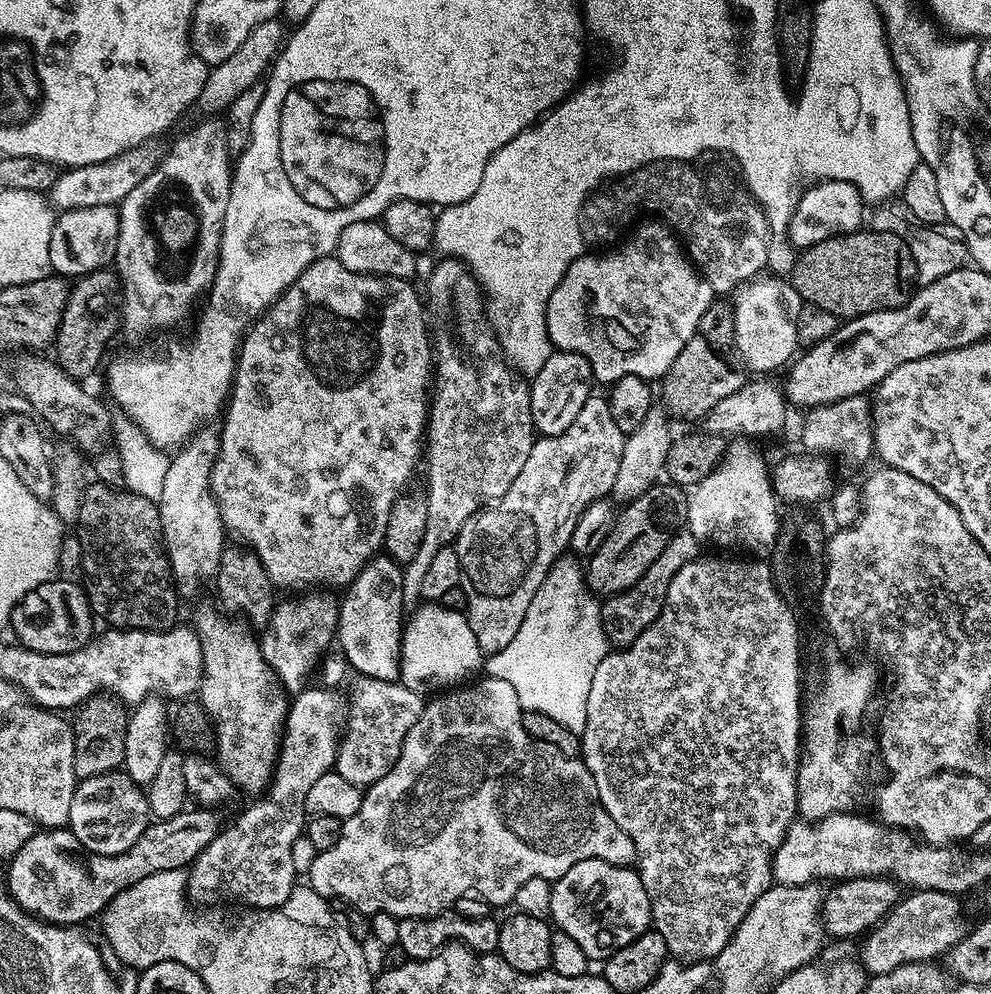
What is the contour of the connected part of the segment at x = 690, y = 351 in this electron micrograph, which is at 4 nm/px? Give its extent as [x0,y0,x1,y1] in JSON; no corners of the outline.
[662,334,746,421]

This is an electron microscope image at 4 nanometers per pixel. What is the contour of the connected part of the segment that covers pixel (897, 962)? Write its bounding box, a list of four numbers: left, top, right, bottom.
[862,890,970,976]

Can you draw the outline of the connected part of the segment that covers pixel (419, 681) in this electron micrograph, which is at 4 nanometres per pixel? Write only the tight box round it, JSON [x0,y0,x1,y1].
[400,604,482,694]

